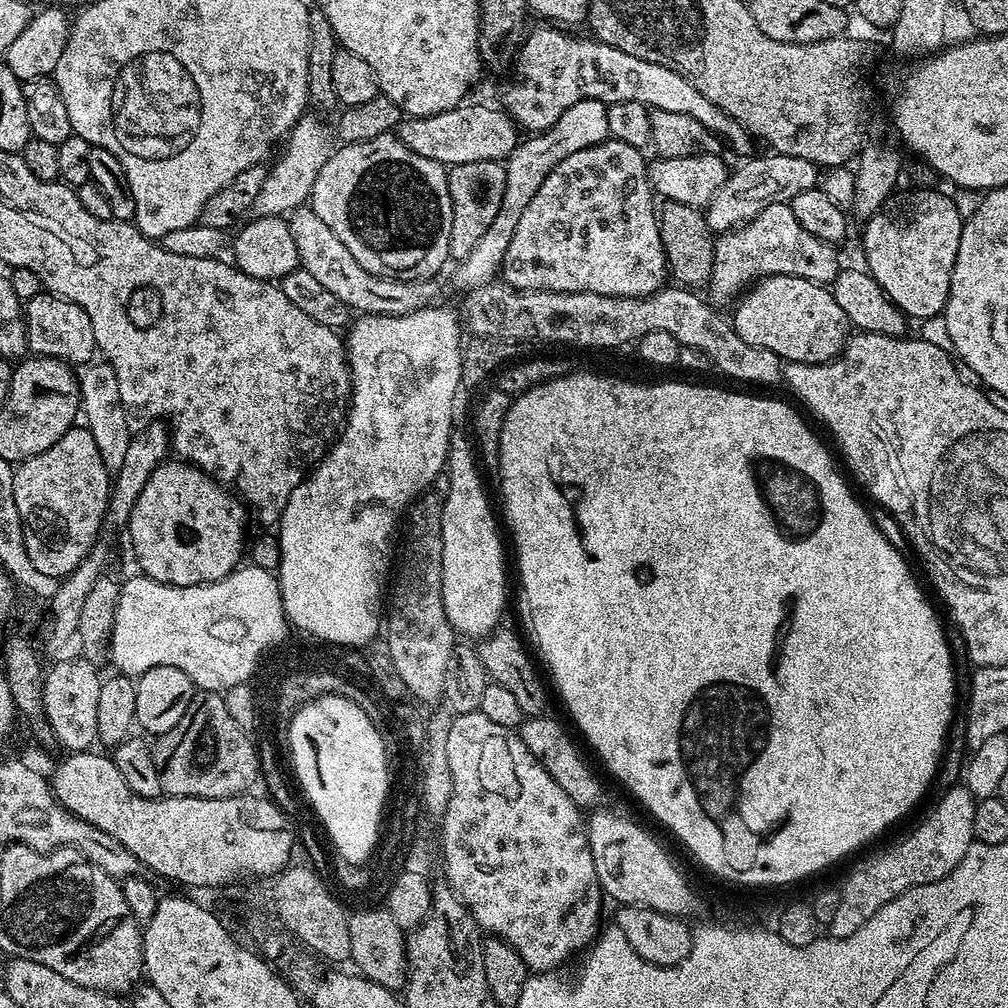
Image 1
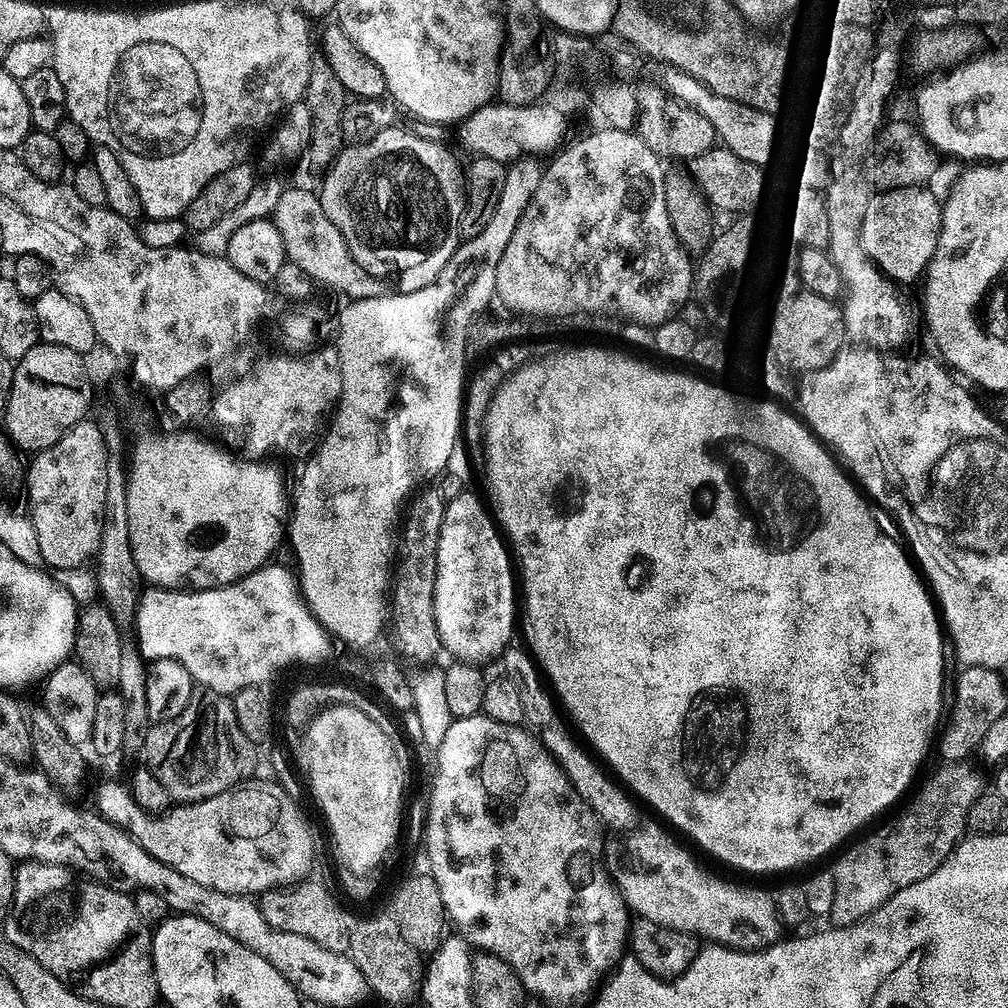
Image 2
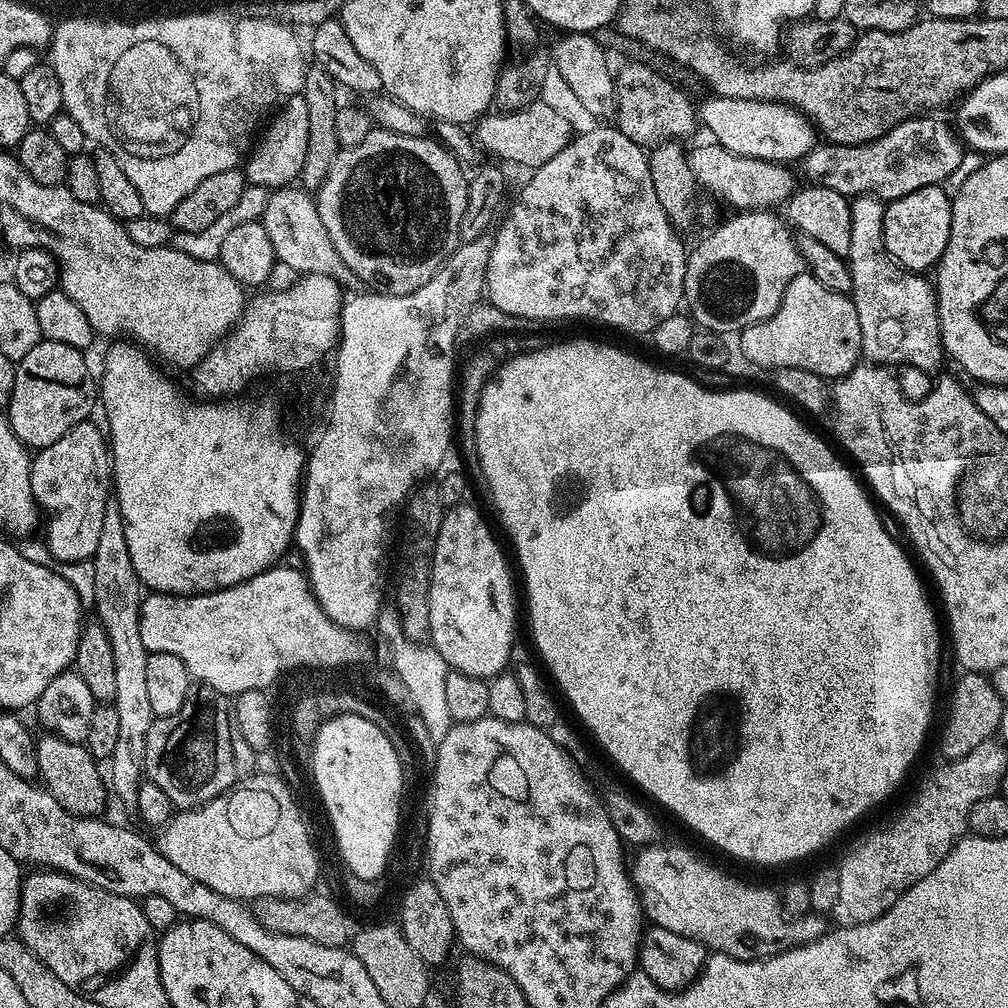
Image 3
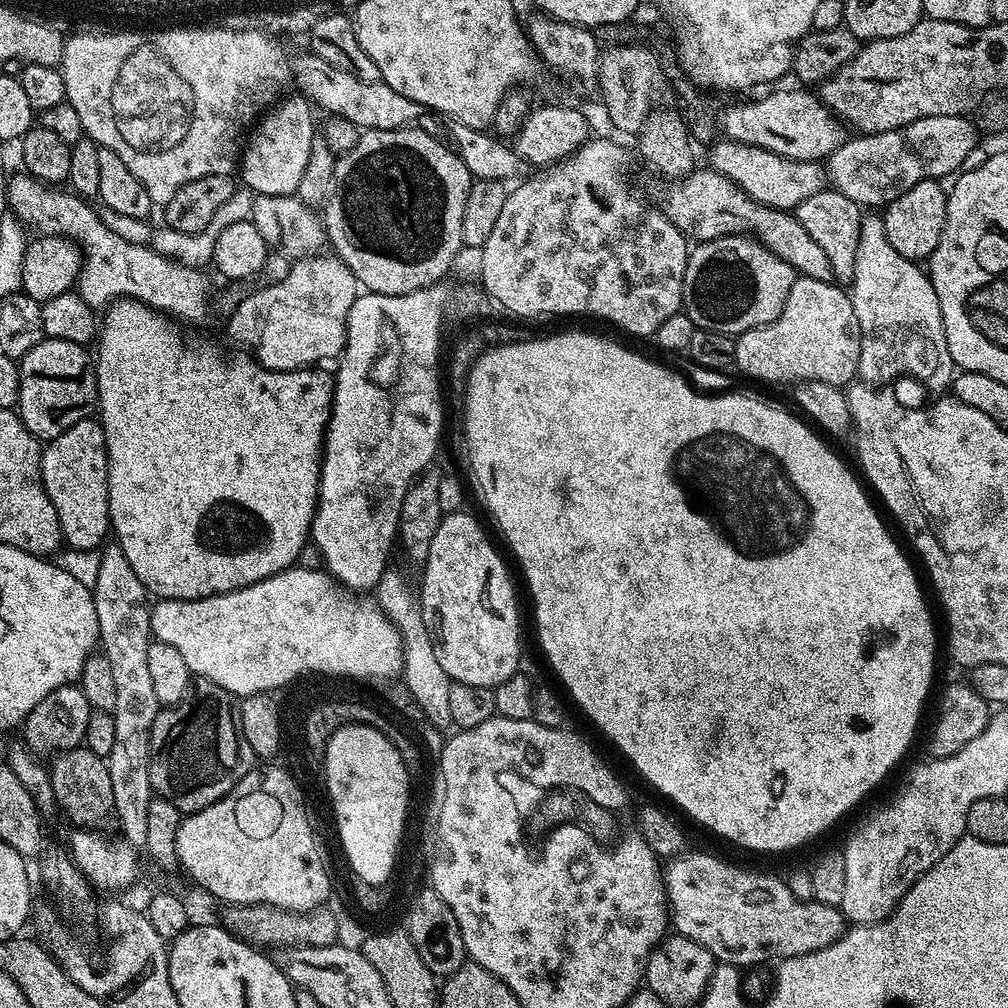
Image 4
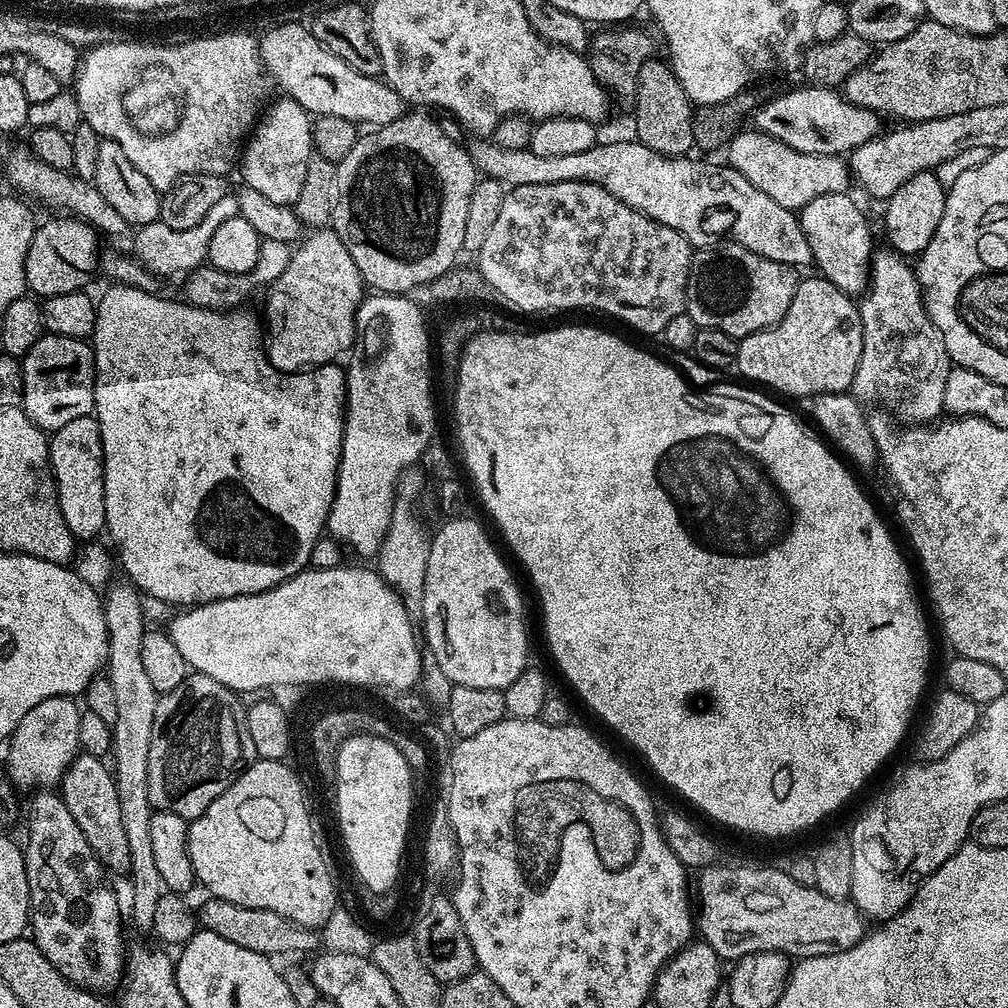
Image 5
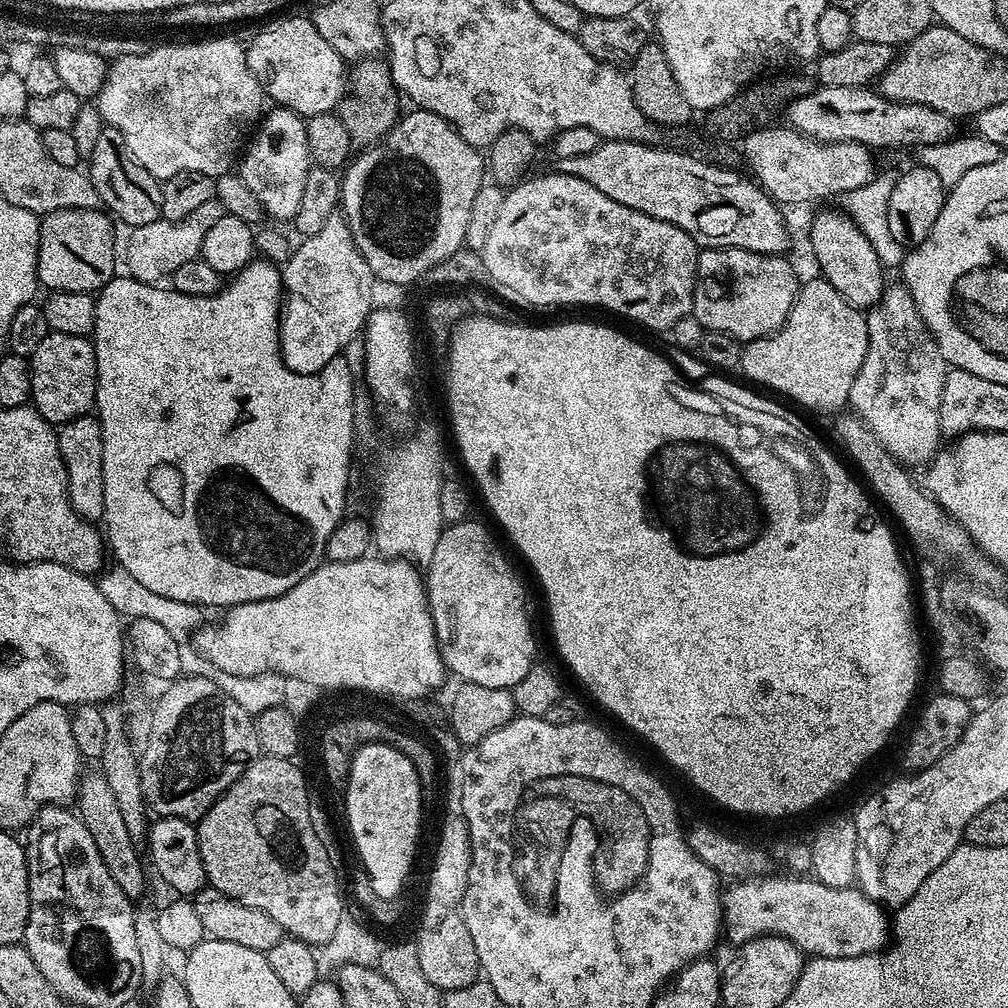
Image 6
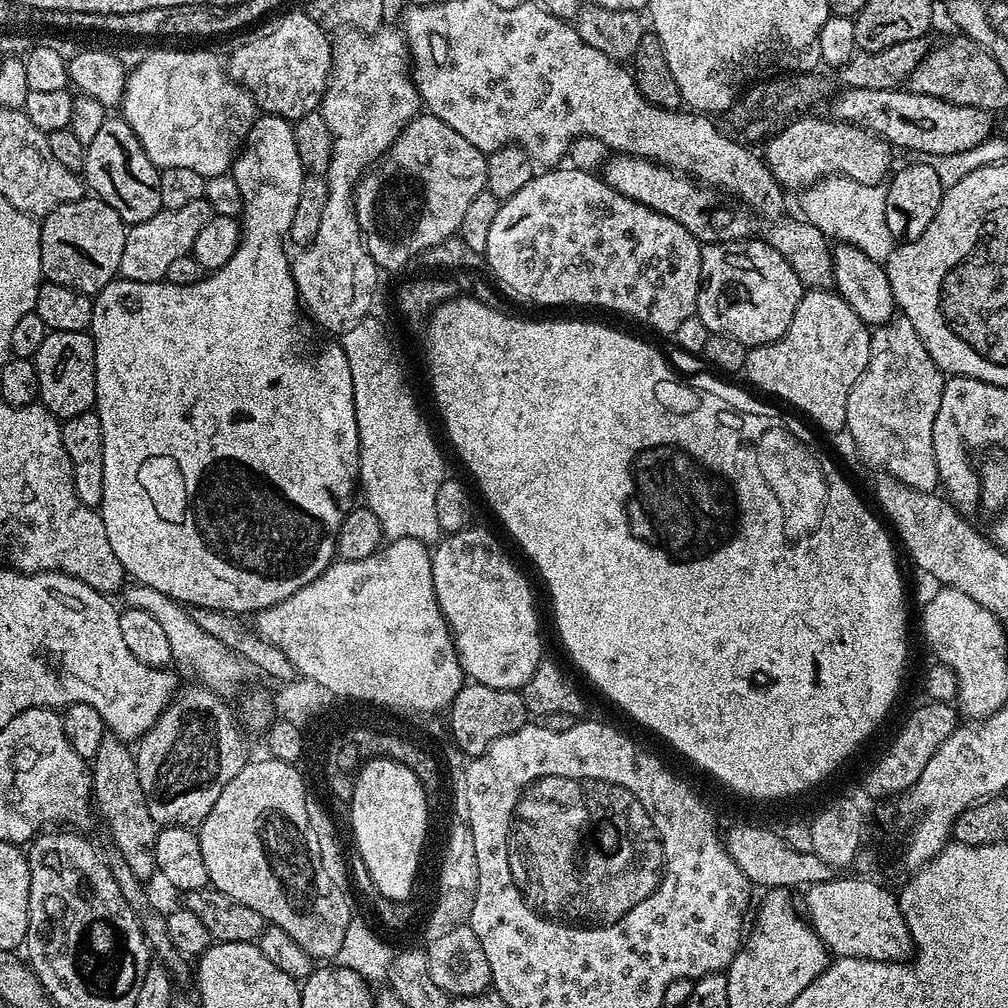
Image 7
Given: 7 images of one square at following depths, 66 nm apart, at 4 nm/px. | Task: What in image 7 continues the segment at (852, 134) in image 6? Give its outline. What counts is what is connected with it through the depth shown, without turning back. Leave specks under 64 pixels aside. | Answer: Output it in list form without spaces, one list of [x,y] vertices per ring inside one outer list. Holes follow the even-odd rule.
[[[845,87],[844,93],[831,101],[831,115],[845,124],[857,124],[887,140],[893,149],[905,148],[909,154],[958,154],[962,150],[974,150],[974,146],[993,135],[994,116],[991,112],[974,106],[958,106],[911,90],[900,91],[896,88],[868,90]]]

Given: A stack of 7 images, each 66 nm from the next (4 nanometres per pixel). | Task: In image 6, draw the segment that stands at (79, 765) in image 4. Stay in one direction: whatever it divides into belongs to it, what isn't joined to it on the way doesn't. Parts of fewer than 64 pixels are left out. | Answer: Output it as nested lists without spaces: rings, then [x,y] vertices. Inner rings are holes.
[[[99,772],[93,774],[85,773],[80,783],[77,785],[76,812],[86,830],[90,833],[95,846],[105,863],[110,876],[114,878],[118,888],[122,890],[129,900],[136,902],[144,892],[146,876],[144,868],[138,858],[134,847],[135,841],[126,830],[126,824],[119,813],[118,804],[114,799],[114,794],[110,791],[110,786],[103,775]]]

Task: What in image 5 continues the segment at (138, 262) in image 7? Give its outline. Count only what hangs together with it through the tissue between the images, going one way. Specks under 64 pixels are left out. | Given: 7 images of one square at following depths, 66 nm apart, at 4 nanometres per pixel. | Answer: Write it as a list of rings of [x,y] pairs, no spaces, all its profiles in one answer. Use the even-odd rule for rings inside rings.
[[[229,194],[222,198],[222,202],[216,203],[208,213],[206,218],[198,226],[190,226],[190,230],[170,230],[170,226],[161,224],[142,224],[135,229],[136,232],[136,252],[135,259],[153,277],[177,276],[183,277],[192,272],[195,268],[201,267],[208,259],[208,247],[210,238],[218,231],[218,226],[226,222],[226,218],[234,218],[240,215],[240,207],[235,195]]]

